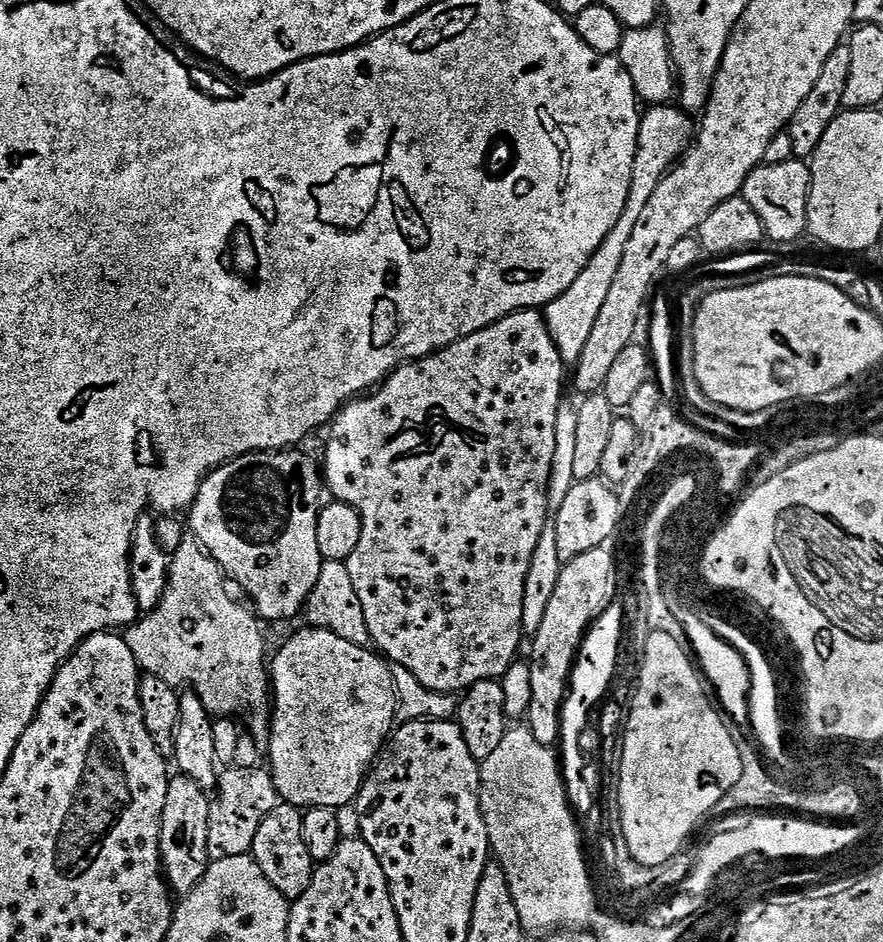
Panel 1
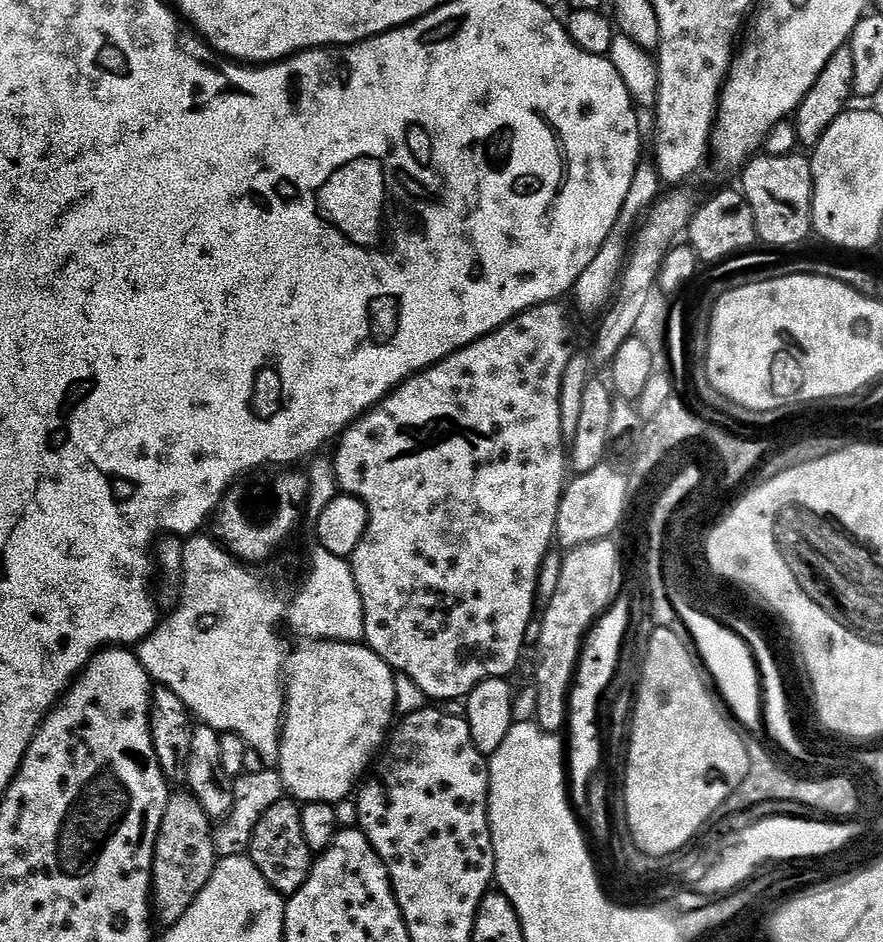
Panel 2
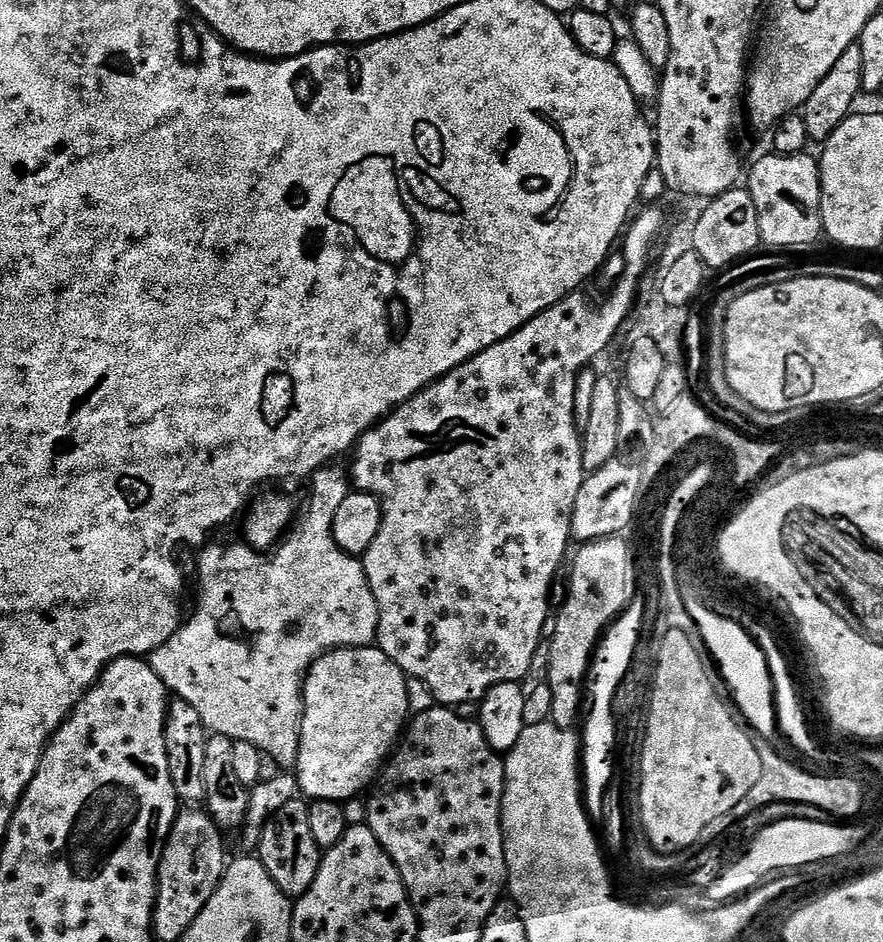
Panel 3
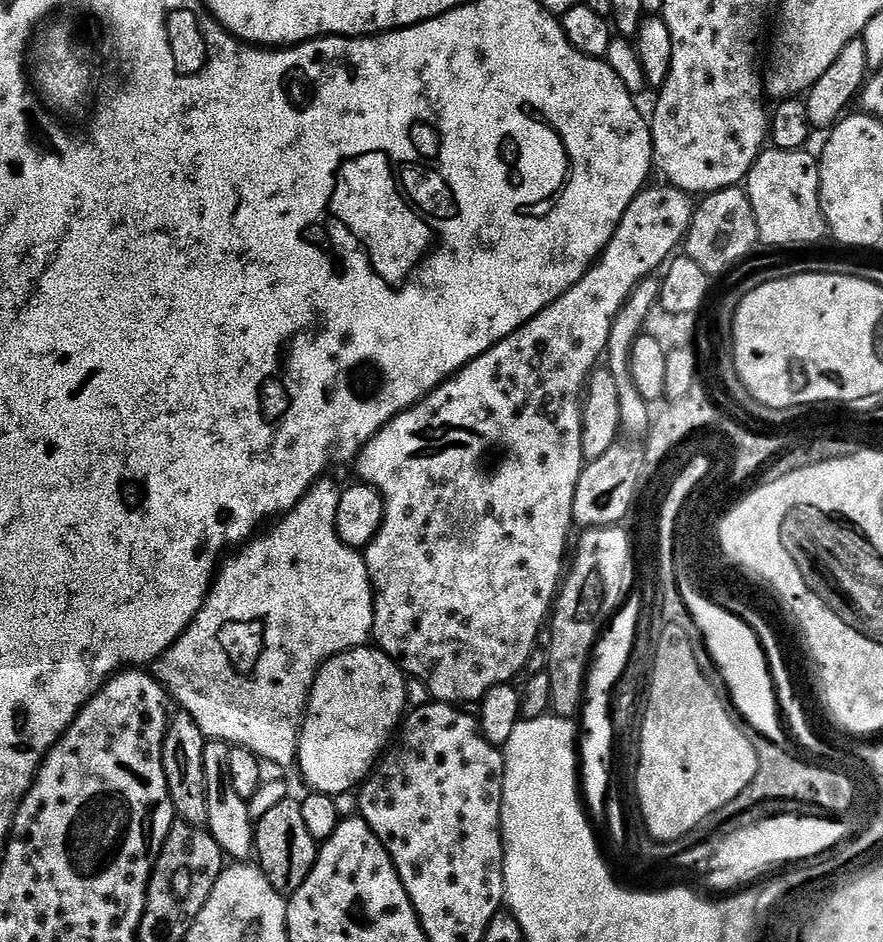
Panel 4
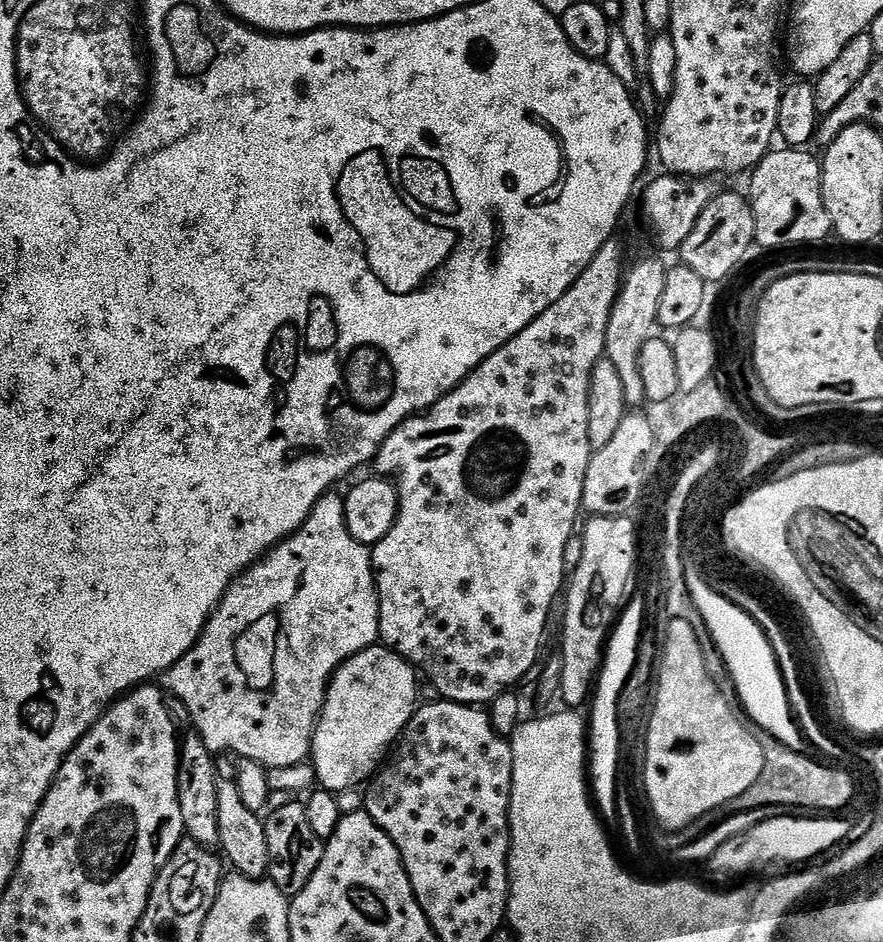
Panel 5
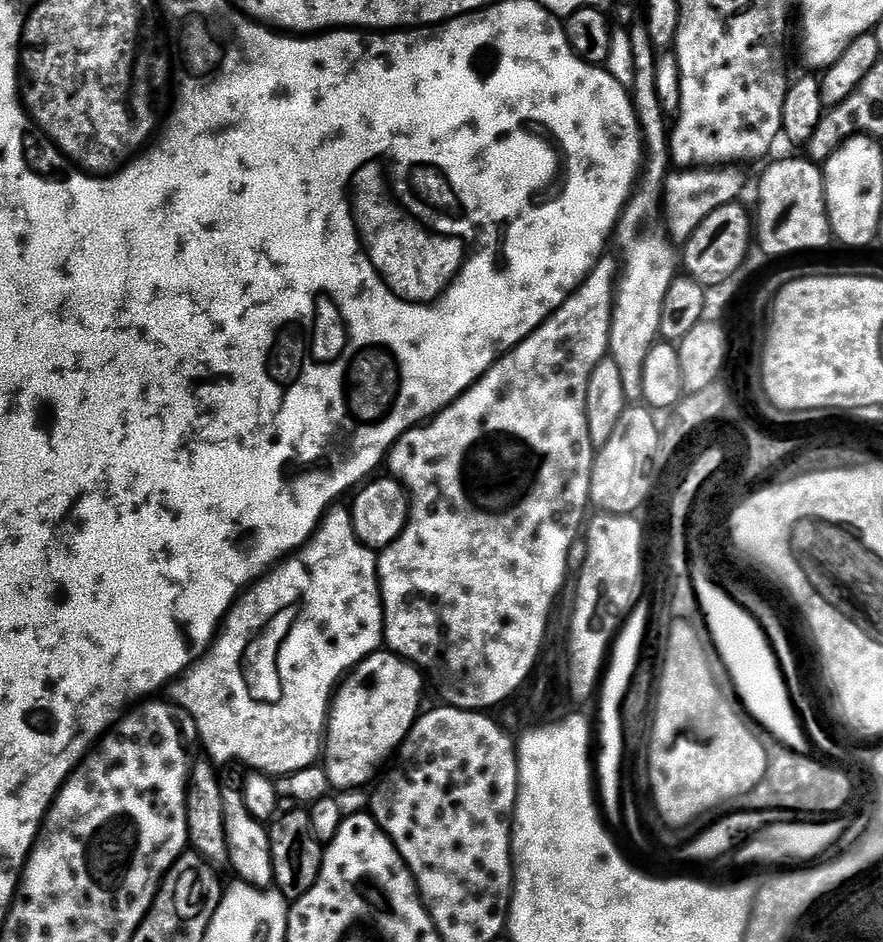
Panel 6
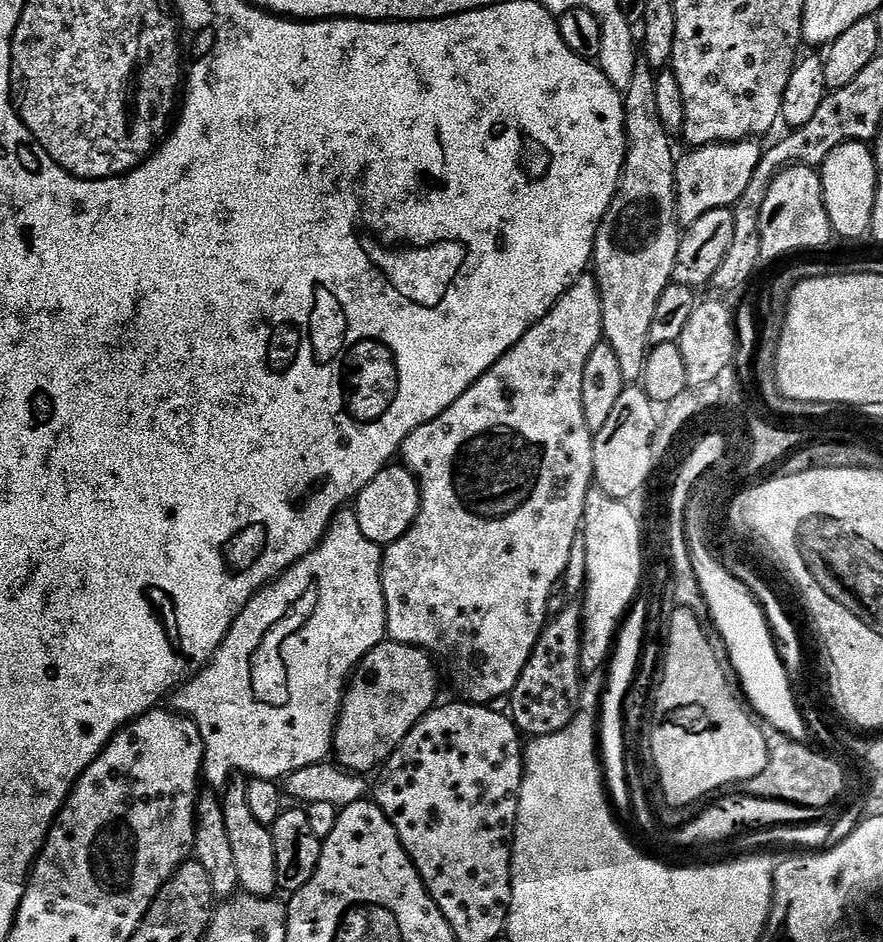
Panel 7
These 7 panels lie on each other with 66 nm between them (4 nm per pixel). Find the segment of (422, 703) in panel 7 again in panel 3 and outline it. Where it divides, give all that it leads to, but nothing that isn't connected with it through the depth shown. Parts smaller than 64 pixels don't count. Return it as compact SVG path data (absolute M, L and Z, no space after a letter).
M364 646L325 651L308 665L306 671L298 727L300 740L296 745L294 775L299 791L309 801L348 802L351 796L358 795L364 787L367 789L374 780L371 772L375 773L381 761L393 751L394 745L401 739L402 729L410 716L407 696L409 677L405 676L404 671L381 648L360 647Z

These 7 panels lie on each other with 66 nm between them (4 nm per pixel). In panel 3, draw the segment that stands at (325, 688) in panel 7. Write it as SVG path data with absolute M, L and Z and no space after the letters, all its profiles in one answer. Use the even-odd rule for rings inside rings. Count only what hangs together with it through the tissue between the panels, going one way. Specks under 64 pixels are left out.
M324 480L318 481L312 488L312 497L308 500L308 509L305 512L303 509L295 517L290 531L275 545L274 551L271 553L271 555L273 554L272 557L268 557L268 554L261 554L242 542L232 544L229 548L223 548L220 544L212 544L213 542L205 543L199 549L199 552L201 551L200 557L196 560L196 609L193 610L192 617L189 620L187 617L181 623L179 630L150 654L150 663L154 674L158 674L158 678L164 683L165 688L173 697L190 702L190 706L194 706L194 710L198 710L204 727L209 733L217 736L229 736L232 741L250 742L250 746L254 746L260 752L270 754L270 758L274 758L276 765L284 770L291 769L296 760L296 745L300 740L298 727L302 711L302 691L308 665L325 650L349 647L348 632L356 639L353 641L363 641L360 640L364 636L363 622L360 620L348 621L348 616L368 616L368 618L372 618L376 614L376 603L368 586L368 579L364 574L363 563L355 556L347 556L332 538L334 514L338 510L344 495L345 493L340 489L338 481L332 480L329 484ZM272 608L282 619L288 620L292 632L275 632L272 629Z

